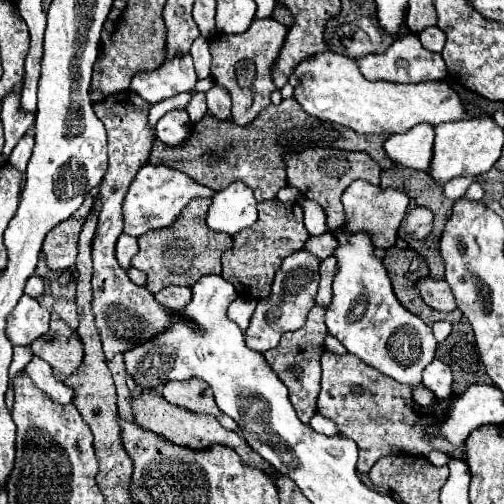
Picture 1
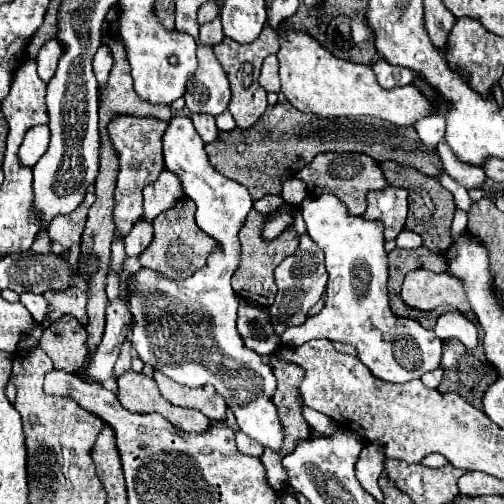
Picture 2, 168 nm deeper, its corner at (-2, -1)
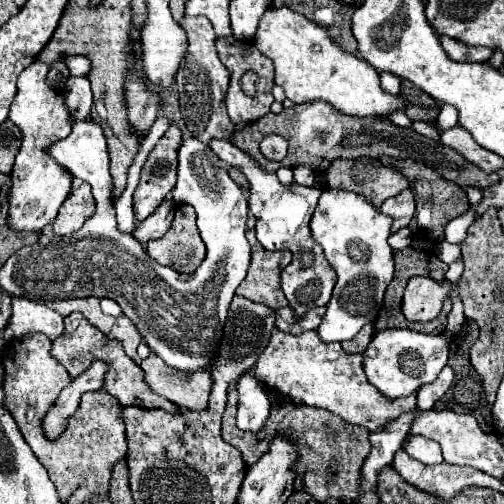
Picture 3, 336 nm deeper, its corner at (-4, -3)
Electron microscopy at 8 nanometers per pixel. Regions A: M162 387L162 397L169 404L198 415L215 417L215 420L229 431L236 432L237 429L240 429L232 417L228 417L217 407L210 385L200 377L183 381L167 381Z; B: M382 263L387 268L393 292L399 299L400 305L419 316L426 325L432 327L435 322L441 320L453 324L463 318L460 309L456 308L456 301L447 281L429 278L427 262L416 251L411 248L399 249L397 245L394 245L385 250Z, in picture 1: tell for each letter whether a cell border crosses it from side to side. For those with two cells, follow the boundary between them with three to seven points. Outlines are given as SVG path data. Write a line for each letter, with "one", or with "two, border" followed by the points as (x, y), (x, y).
A: one
B: two, border (428, 277), (424, 277), (417, 284), (422, 300), (439, 311), (456, 308)

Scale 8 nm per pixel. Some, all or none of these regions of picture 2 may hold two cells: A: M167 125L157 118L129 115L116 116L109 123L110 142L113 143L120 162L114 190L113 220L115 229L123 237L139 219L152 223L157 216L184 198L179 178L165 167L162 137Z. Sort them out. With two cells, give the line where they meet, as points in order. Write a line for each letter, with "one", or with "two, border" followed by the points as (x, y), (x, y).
A: two, border (165, 169), (152, 183), (142, 190), (142, 218)

